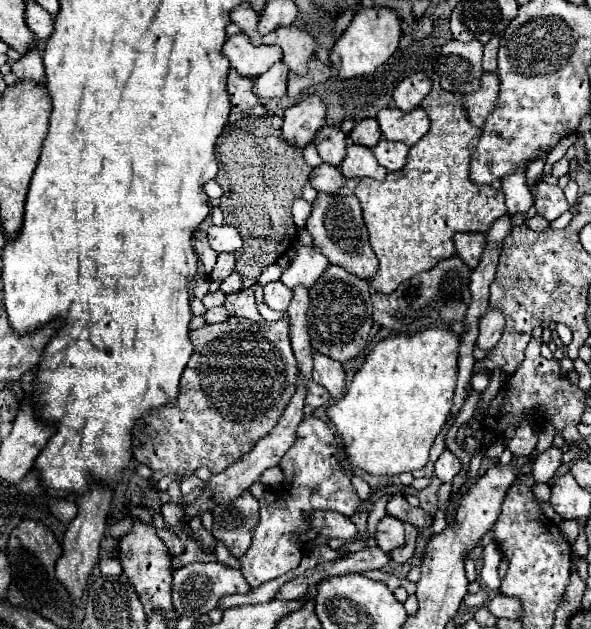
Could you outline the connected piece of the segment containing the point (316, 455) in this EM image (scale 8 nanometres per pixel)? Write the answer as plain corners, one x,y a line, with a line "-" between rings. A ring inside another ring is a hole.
308,416
300,422
296,442
280,460
284,482
278,492
266,490
260,498
260,522
254,530
252,544
244,556
238,558
240,570
252,588
270,582
286,572
298,568
304,558
300,536
310,528
310,514
316,510
336,510
344,516
352,516
362,504
346,470
338,458
338,440
334,430
316,416

